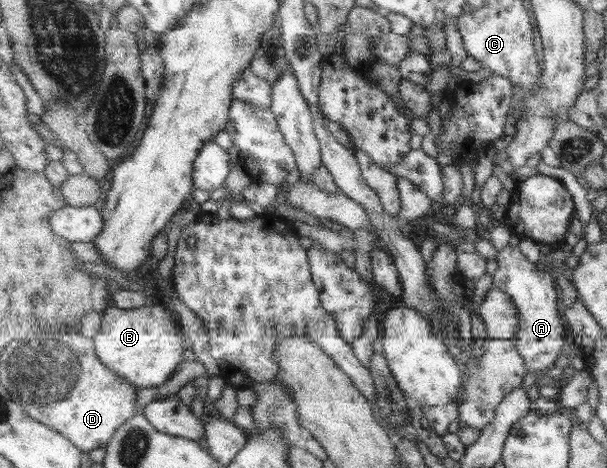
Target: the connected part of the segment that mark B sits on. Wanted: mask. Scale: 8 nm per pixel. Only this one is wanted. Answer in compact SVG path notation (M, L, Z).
M150 304L142 308L126 310L108 307L102 315L98 333L93 337L97 355L103 363L120 377L138 388L160 388L176 375L184 362L184 346L178 342L178 330L172 328L176 318L170 309Z

